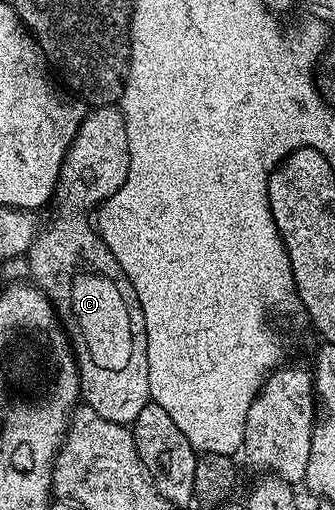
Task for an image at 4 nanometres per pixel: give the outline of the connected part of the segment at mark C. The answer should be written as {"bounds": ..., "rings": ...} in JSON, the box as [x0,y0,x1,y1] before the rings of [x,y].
{"bounds":[28,105,151,426],"rings":[[[116,105],[90,109],[61,165],[61,175],[55,191],[57,211],[46,224],[45,230],[36,231],[33,245],[28,252],[32,281],[48,296],[57,310],[57,317],[67,327],[73,353],[77,355],[77,366],[81,370],[84,405],[103,416],[103,420],[111,420],[120,426],[133,423],[151,400],[147,332],[139,296],[123,268],[119,268],[119,260],[111,256],[107,244],[97,233],[96,225],[91,221],[91,212],[96,211],[101,203],[106,202],[123,185],[128,171],[129,137],[120,109]]]}

